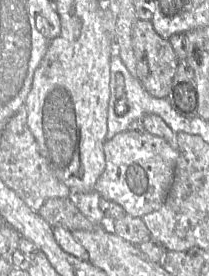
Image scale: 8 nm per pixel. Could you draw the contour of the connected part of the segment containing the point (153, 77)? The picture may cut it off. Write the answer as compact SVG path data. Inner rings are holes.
M137 19L132 44L136 77L149 94L167 98L179 63L171 43L155 31L150 20Z

